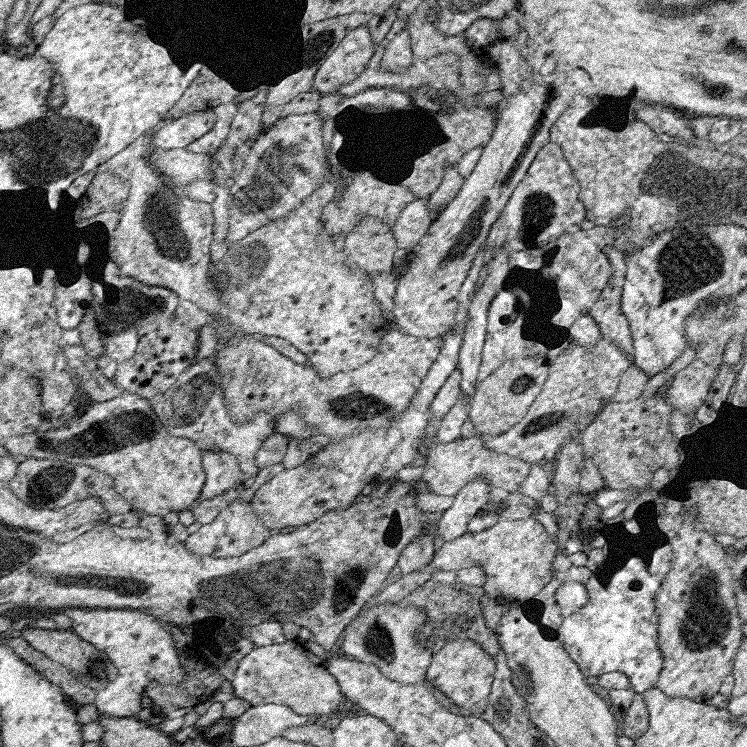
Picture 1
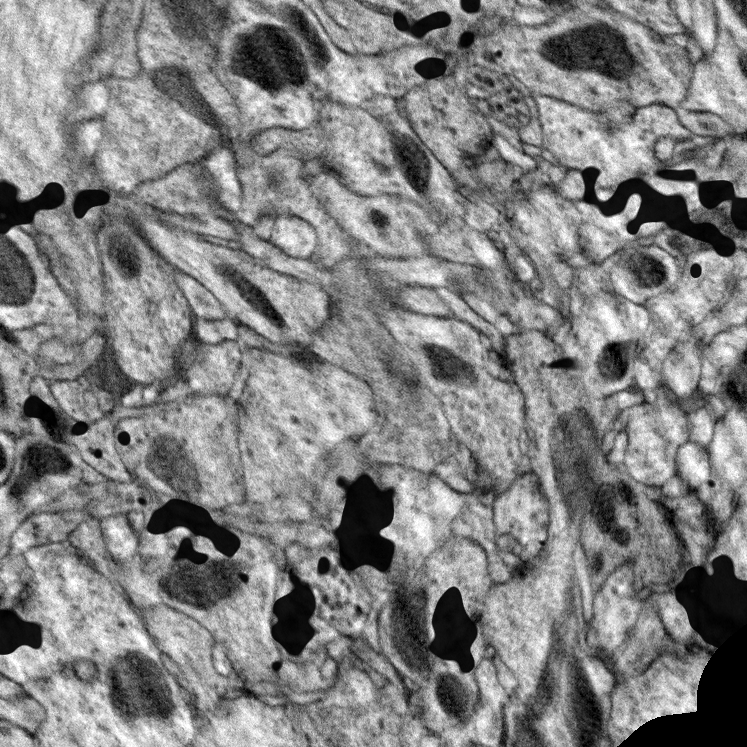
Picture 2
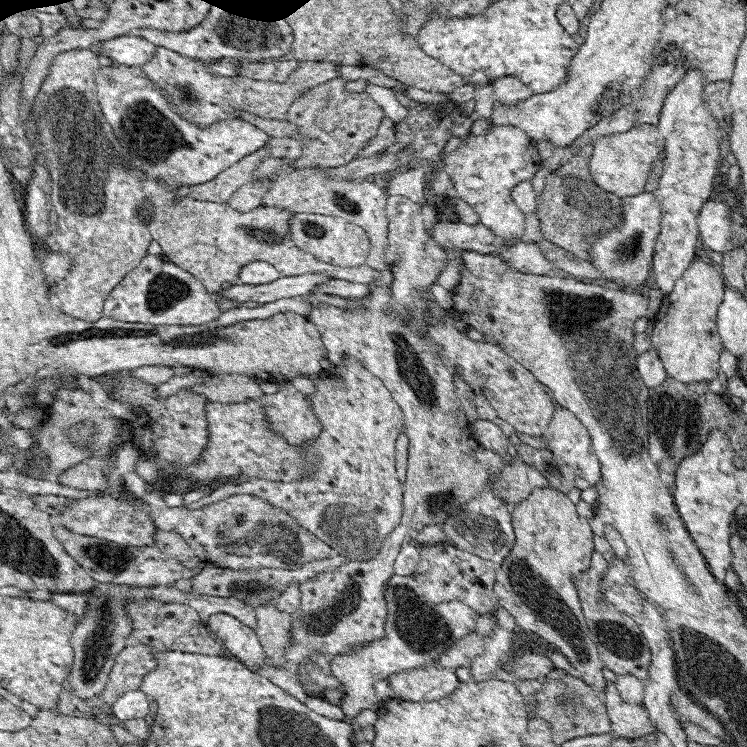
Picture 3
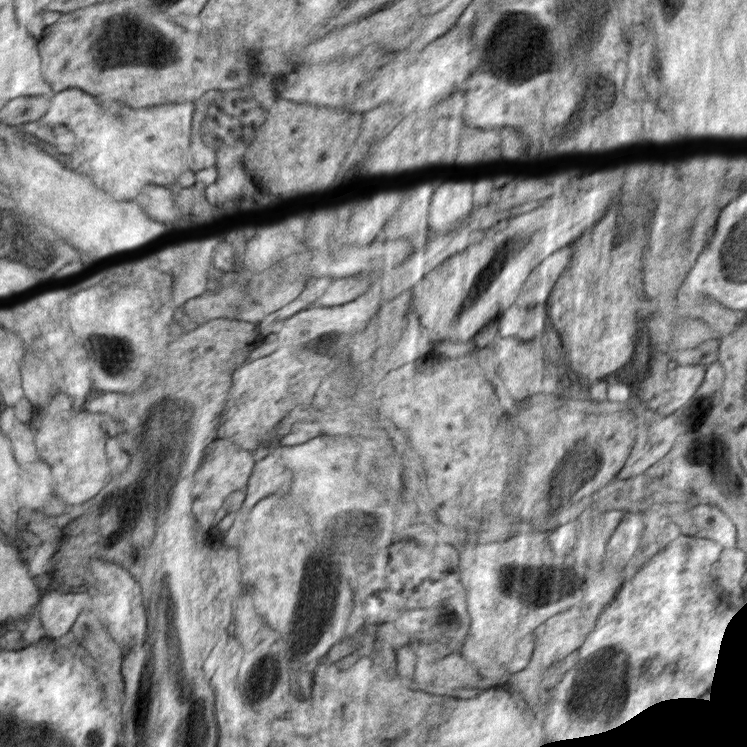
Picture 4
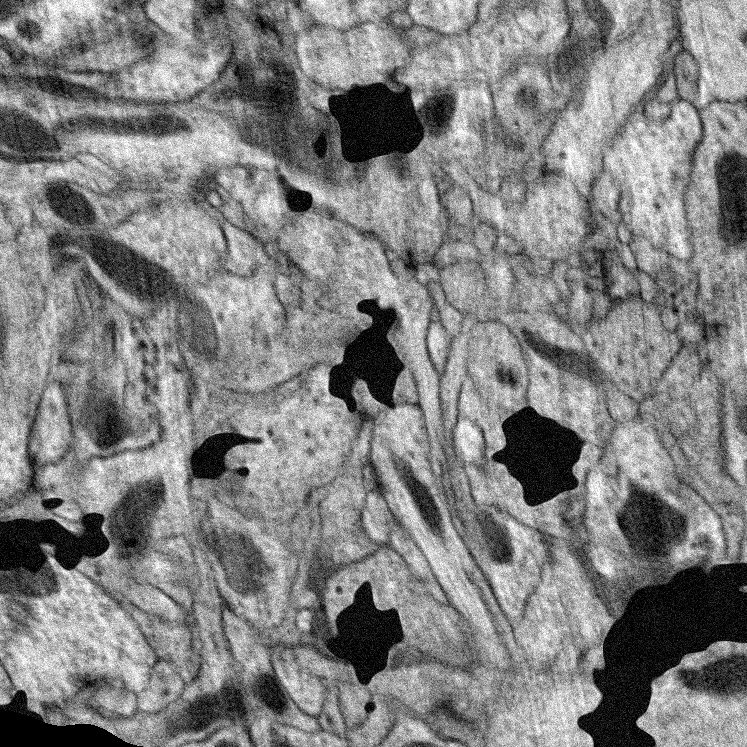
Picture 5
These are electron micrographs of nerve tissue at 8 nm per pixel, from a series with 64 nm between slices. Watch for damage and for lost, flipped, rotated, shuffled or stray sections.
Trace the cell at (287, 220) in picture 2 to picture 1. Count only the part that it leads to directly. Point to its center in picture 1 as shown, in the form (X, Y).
(504, 308)

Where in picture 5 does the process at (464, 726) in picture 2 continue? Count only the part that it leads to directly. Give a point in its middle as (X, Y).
(31, 176)

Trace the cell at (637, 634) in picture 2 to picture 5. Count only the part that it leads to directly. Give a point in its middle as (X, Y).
(141, 39)

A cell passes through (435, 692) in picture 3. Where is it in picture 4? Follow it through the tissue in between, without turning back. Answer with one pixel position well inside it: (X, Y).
(454, 672)

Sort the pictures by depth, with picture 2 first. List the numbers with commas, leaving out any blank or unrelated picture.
2, 4, 5, 1, 3

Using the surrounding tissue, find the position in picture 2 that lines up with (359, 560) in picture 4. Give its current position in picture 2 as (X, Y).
(379, 584)

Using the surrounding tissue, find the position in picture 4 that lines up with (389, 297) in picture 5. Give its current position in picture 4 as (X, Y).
(298, 349)

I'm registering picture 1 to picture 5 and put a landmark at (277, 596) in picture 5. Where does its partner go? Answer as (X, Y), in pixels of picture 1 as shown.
(314, 141)

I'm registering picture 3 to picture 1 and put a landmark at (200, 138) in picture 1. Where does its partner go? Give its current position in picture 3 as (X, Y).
(233, 617)

